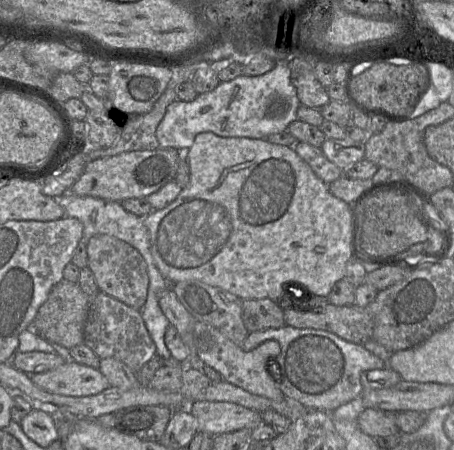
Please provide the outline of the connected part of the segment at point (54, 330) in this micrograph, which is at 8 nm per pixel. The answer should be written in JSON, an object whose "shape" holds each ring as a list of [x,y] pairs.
{"shape":[[[62,279],[53,286],[48,298],[39,308],[33,325],[38,334],[49,343],[71,349],[84,342],[84,327],[88,318],[92,296],[84,292],[78,283]]]}

